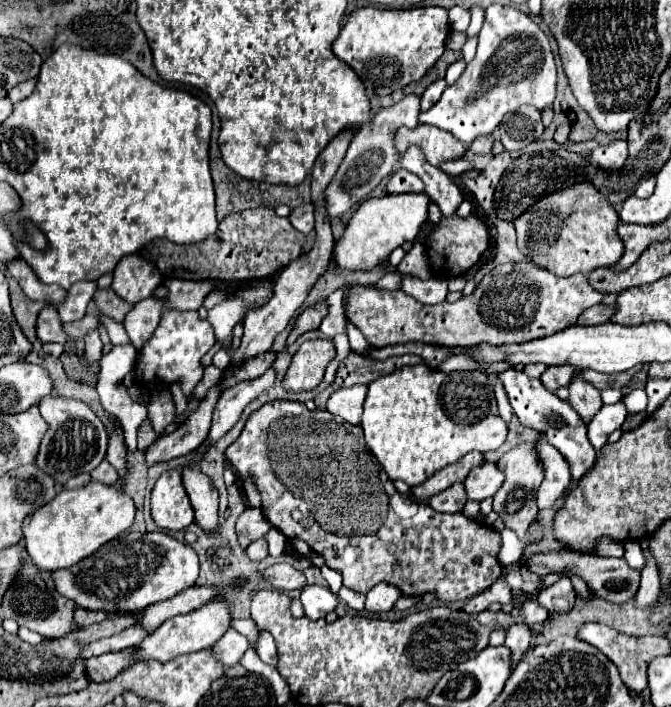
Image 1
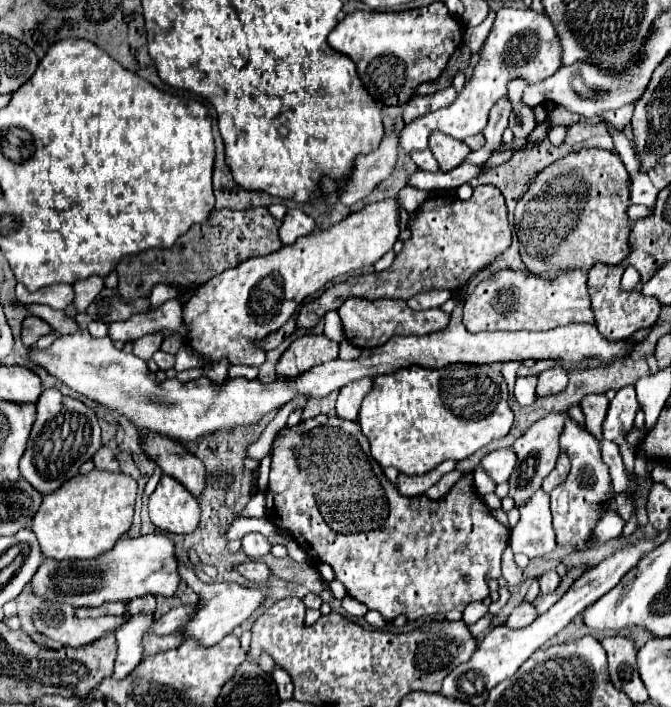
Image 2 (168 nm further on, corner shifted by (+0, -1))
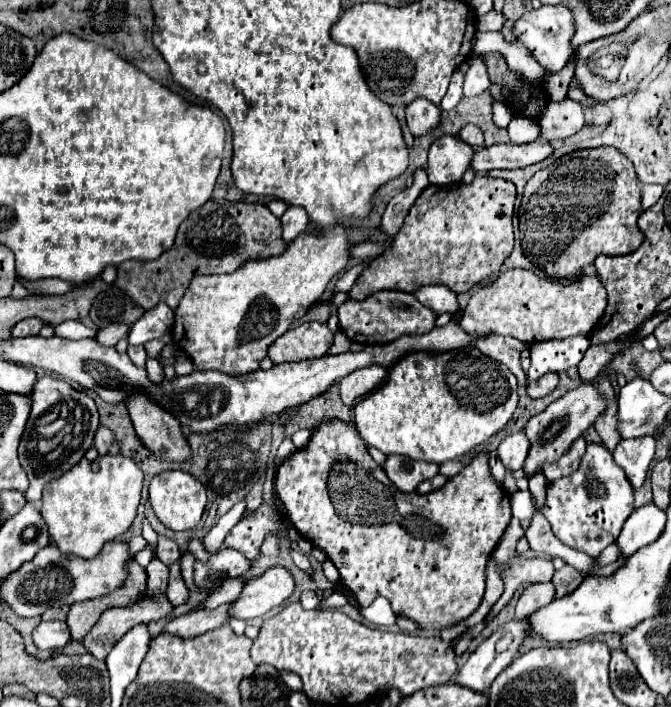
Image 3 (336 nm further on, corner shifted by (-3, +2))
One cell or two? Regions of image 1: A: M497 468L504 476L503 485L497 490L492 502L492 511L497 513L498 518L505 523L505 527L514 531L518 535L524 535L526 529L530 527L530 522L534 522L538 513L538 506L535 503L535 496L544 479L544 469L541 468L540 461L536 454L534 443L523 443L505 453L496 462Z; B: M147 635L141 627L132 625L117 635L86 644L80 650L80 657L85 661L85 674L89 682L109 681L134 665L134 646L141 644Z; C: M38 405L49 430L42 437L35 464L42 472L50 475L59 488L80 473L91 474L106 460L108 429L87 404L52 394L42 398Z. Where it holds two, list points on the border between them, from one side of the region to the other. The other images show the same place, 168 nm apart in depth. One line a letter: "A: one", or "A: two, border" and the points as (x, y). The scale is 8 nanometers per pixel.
A: one
B: two, border (133, 648), (127, 647), (117, 651), (105, 652), (84, 660)
C: one

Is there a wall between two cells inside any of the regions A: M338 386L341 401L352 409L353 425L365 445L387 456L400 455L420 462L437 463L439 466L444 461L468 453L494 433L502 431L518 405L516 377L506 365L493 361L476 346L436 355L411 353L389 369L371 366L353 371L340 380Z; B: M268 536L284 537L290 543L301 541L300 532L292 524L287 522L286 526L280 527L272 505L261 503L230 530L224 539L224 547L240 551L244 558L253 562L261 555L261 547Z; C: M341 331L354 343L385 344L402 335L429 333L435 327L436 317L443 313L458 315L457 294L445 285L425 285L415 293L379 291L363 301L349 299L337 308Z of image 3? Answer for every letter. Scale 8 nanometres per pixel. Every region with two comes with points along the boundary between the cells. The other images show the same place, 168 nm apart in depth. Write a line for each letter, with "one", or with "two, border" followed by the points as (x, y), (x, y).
A: two, border (388, 369), (382, 382), (363, 396), (352, 409)
B: one
C: two, border (412, 294), (424, 305), (436, 316)

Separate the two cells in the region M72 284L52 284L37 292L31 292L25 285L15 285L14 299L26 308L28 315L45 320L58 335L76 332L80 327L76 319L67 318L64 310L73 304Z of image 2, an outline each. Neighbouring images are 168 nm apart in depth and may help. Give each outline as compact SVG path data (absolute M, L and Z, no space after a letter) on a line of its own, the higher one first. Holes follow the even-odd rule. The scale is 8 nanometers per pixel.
M18 283L15 285L14 299L23 307L28 305L42 304L47 305L54 310L64 311L69 305L73 304L74 291L72 284L52 284L44 286L37 292L31 292L25 285Z
M36 303L25 306L25 308L28 315L37 316L37 318L45 320L52 330L58 332L58 335L70 334L80 329L78 323L76 323L76 319L67 318L64 311L54 310L47 305Z

